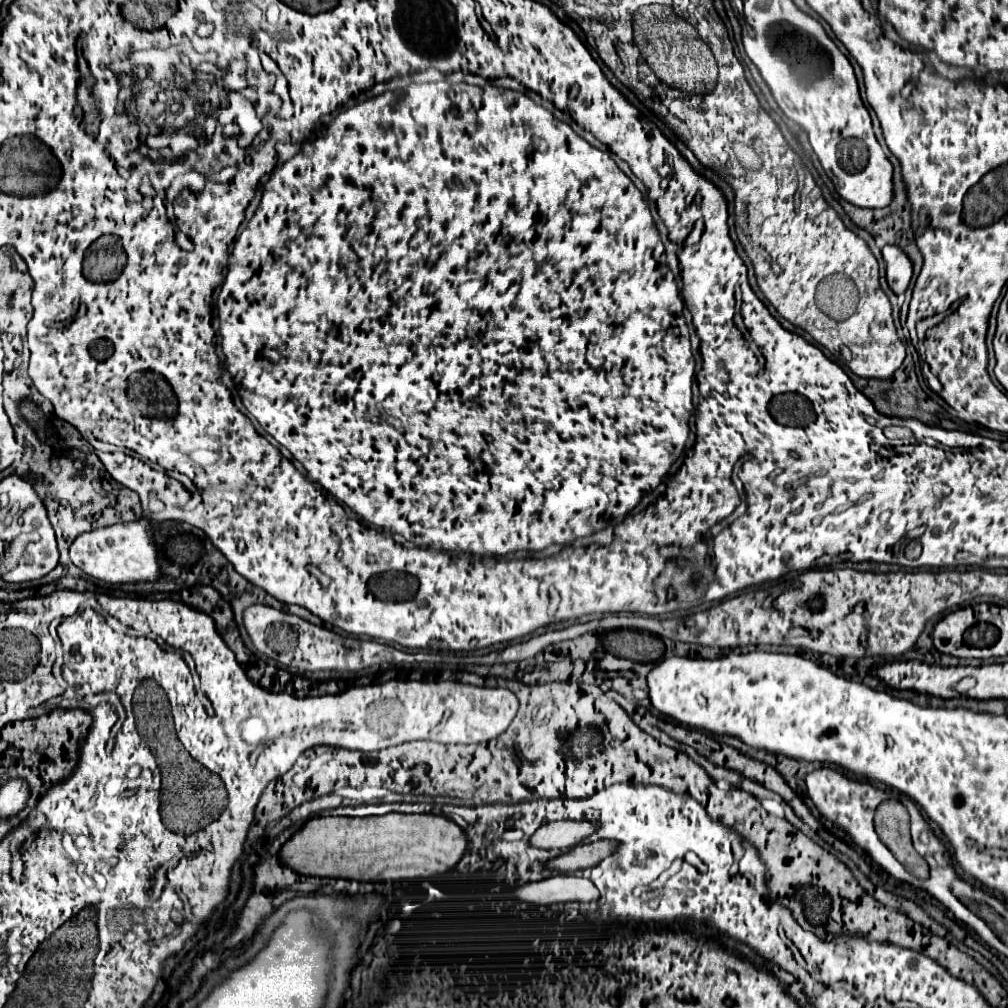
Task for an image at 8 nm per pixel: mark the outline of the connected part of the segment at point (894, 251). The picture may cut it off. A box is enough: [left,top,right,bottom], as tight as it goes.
[882,245,912,295]

